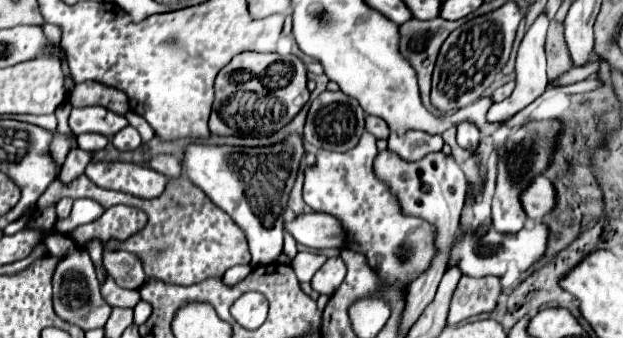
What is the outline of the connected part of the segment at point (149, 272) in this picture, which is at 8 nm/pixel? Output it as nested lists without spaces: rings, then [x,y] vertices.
[[[85,175],[75,177],[71,183],[55,179],[47,187],[47,191],[39,197],[37,209],[57,205],[61,197],[71,197],[71,199],[91,197],[99,201],[105,209],[123,203],[147,213],[149,221],[139,233],[131,235],[123,243],[111,243],[111,245],[115,249],[137,253],[143,259],[145,275],[149,279],[161,279],[165,283],[189,287],[193,283],[201,283],[211,277],[221,277],[229,267],[249,265],[251,261],[243,231],[235,225],[235,221],[231,221],[231,217],[223,209],[211,203],[211,199],[207,199],[207,195],[199,187],[189,183],[187,177],[169,179],[167,191],[155,199],[141,199],[141,197],[131,197],[127,193],[101,189],[95,183],[91,183]]]

